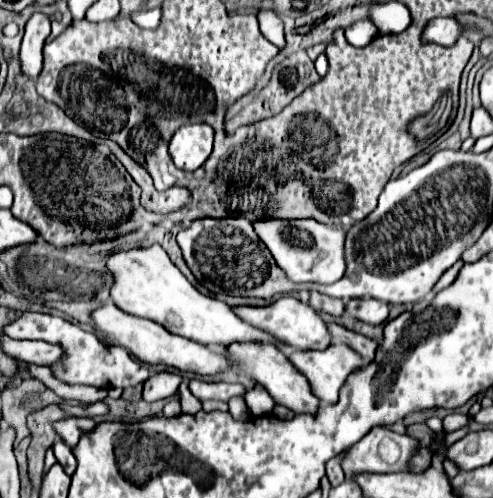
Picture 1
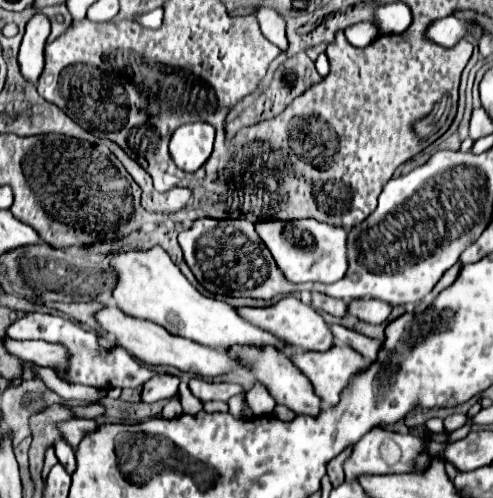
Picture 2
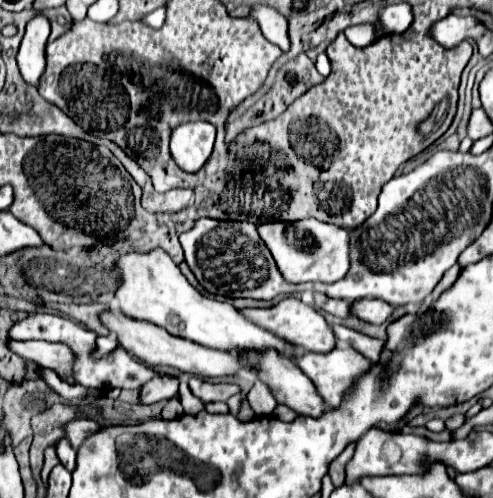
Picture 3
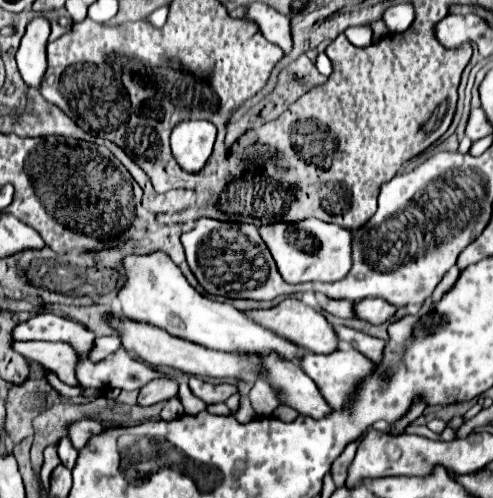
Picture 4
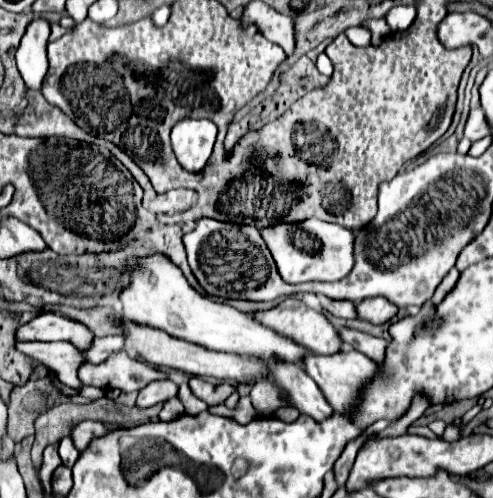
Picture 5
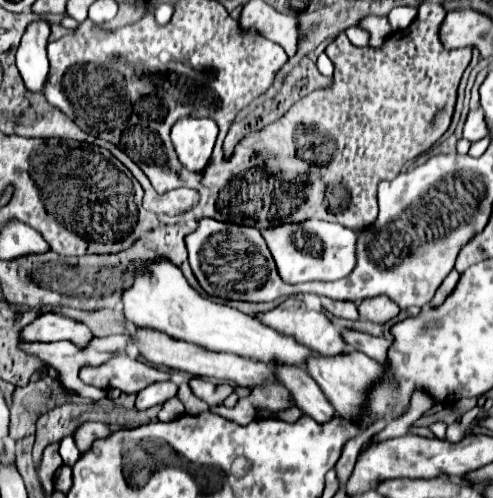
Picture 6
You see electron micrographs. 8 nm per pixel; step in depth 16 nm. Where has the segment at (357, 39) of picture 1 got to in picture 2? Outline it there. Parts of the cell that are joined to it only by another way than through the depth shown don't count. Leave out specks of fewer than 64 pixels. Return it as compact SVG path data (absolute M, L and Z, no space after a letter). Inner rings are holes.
M360 22L348 27L344 34L352 46L364 48L376 39L378 29L371 22Z

